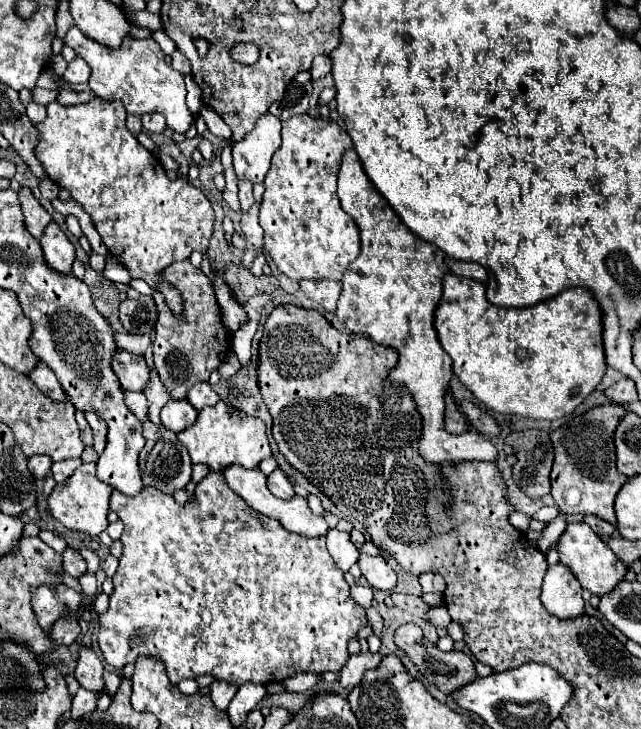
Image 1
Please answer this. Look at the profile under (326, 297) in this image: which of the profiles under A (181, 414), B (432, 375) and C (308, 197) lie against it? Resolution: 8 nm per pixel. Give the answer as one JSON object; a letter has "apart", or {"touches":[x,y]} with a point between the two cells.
{"A":"apart","B":{"touches":[339,296]},"C":{"touches":[319,281]}}

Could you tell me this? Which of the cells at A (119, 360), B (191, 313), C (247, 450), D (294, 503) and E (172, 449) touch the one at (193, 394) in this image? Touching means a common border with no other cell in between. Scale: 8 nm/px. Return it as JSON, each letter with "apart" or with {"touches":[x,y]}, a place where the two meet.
{"A":"apart","B":{"touches":[192,386]},"C":{"touches":[208,405]},"D":"apart","E":"apart"}

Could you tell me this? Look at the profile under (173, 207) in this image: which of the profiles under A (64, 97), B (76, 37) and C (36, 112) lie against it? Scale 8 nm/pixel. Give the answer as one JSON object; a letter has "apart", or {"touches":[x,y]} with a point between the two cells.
{"A":{"touches":[74,104]},"B":{"touches":[114,99]},"C":{"touches":[44,117]}}

